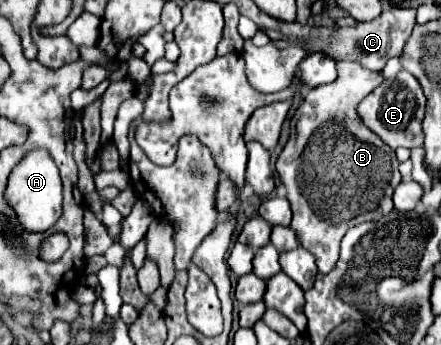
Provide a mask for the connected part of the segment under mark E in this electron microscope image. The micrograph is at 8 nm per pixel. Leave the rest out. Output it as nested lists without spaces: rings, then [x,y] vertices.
[[[401,70],[397,80],[385,80],[381,86],[377,86],[375,92],[371,92],[367,98],[361,100],[357,112],[363,124],[369,130],[375,130],[375,134],[393,150],[397,150],[399,146],[415,148],[423,144],[421,120],[425,114],[425,96],[417,78],[407,70]]]

